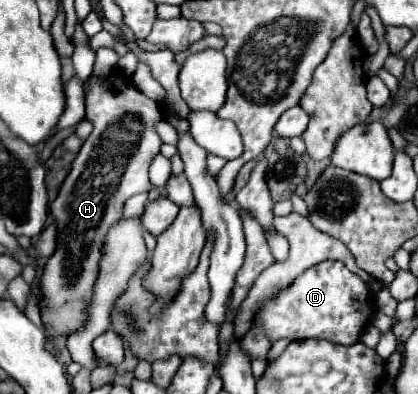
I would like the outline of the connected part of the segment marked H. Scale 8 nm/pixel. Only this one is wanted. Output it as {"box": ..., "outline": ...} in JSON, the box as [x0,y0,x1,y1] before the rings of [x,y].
{"box":[39,75,165,333],"outline":[[[127,75],[89,77],[85,81],[85,109],[93,131],[83,143],[73,167],[63,181],[57,199],[51,203],[51,213],[57,221],[57,249],[43,267],[39,289],[43,293],[41,319],[61,333],[79,329],[85,321],[85,301],[91,297],[95,283],[99,245],[107,225],[123,215],[123,203],[141,191],[149,191],[149,165],[159,153],[163,141],[155,125],[165,119],[161,103],[145,97]]]}

